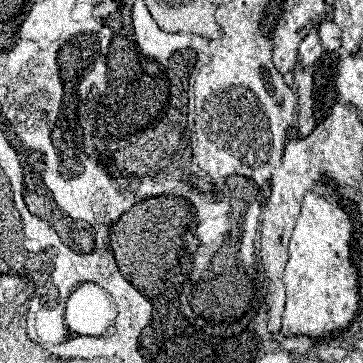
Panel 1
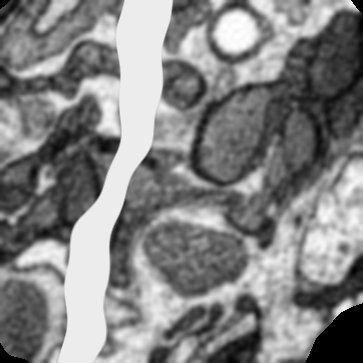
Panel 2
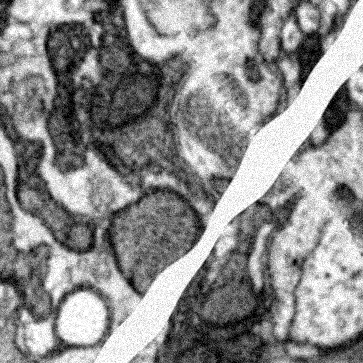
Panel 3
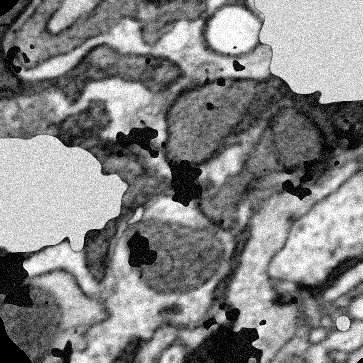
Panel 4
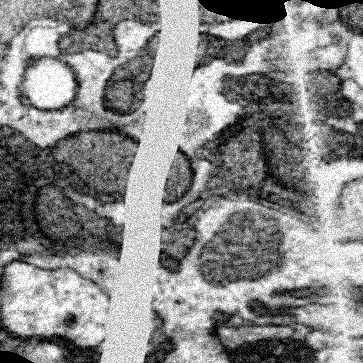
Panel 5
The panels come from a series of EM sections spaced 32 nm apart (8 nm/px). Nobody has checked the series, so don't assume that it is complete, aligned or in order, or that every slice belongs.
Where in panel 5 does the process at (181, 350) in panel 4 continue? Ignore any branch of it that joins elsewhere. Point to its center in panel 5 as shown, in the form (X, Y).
(319, 340)

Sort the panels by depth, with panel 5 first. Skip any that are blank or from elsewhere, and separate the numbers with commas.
5, 2, 1, 3, 4

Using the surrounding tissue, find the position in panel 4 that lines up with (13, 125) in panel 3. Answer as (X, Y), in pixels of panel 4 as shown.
(45, 89)

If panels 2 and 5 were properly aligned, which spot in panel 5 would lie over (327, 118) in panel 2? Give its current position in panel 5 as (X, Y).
(21, 215)

